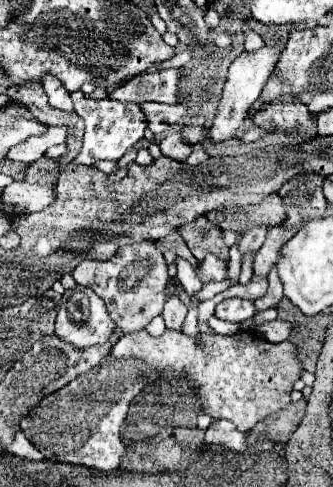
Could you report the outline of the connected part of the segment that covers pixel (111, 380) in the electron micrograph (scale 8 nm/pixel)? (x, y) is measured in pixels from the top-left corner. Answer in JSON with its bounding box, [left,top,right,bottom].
[20,331,302,471]

